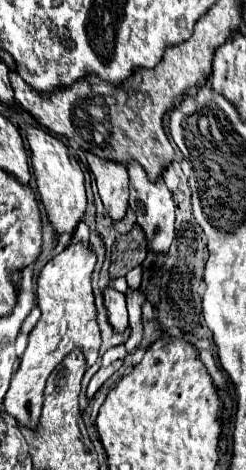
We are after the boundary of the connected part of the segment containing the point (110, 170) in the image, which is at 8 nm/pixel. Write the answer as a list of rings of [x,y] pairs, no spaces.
[[[87,152],[87,162],[97,180],[97,188],[109,216],[113,220],[121,220],[127,212],[127,198],[129,198],[127,168],[121,162],[101,160],[99,156],[89,152]]]

